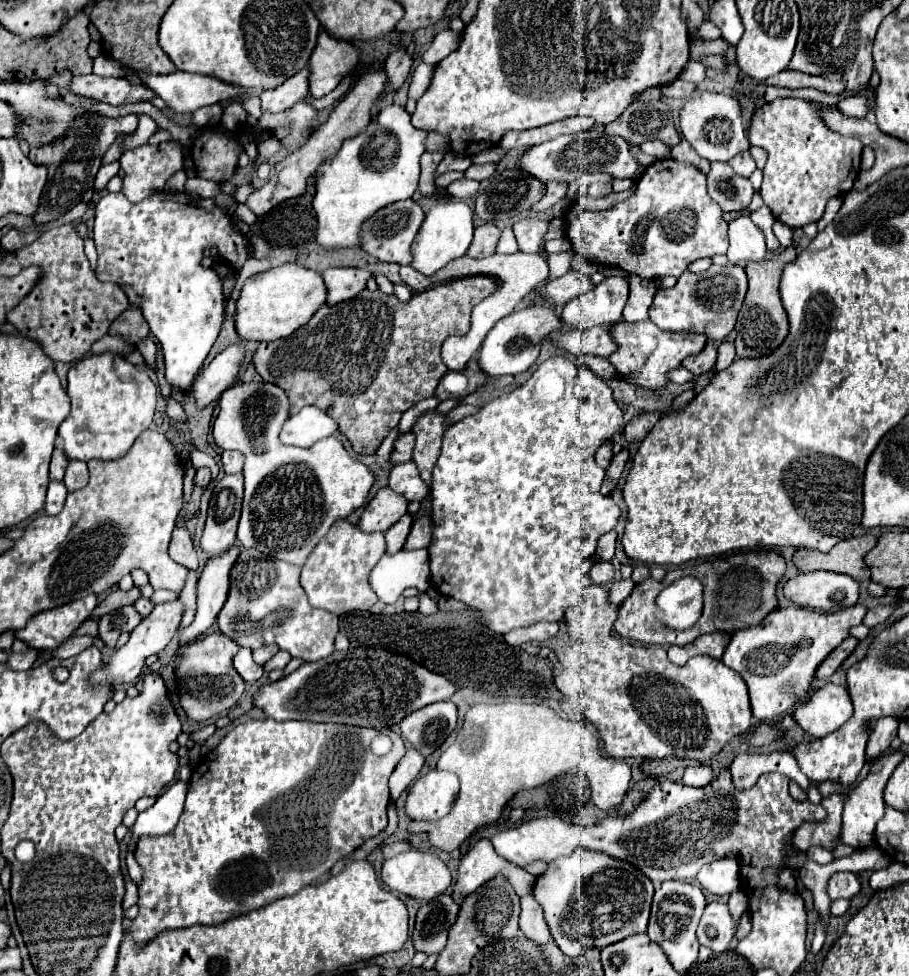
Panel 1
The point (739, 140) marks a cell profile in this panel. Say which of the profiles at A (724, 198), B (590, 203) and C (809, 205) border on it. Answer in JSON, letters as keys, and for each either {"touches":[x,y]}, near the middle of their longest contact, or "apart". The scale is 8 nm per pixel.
{"A":{"touches":[719,161]},"B":"apart","C":{"touches":[748,139]}}

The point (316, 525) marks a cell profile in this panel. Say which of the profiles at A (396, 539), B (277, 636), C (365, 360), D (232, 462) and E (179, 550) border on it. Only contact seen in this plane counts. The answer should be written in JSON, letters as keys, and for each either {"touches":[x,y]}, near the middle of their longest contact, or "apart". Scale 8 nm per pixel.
{"A":"apart","B":{"touches":[272,556]},"C":{"touches":[284,393]},"D":{"touches":[240,453]},"E":"apart"}

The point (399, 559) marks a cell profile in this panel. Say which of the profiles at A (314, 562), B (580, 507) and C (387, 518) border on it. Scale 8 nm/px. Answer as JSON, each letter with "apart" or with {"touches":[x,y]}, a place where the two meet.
{"A":{"touches":[369,577]},"B":{"touches":[429,566]},"C":"apart"}

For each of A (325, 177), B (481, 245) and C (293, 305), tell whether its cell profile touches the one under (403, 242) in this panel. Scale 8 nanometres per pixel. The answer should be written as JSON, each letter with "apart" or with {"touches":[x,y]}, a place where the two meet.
{"A":{"touches":[374,213]},"B":"apart","C":"apart"}

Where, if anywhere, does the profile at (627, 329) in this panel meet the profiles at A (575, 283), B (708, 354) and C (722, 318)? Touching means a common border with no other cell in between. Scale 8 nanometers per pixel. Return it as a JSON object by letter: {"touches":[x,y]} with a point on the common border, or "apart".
{"A":"apart","B":{"touches":[694,355]},"C":{"touches":[676,330]}}

